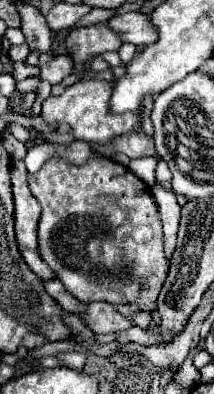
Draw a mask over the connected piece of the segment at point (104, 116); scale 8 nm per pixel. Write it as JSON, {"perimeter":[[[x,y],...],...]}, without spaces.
{"perimeter":[[[81,80],[69,88],[65,88],[65,92],[61,96],[49,96],[43,104],[43,112],[41,116],[45,118],[45,122],[51,126],[53,122],[57,124],[69,124],[71,132],[75,134],[77,140],[85,140],[85,142],[109,142],[115,136],[121,136],[125,132],[135,130],[137,126],[141,126],[141,110],[139,114],[111,114],[109,110],[109,100],[111,100],[111,90],[113,90],[113,82],[107,80]]]}

